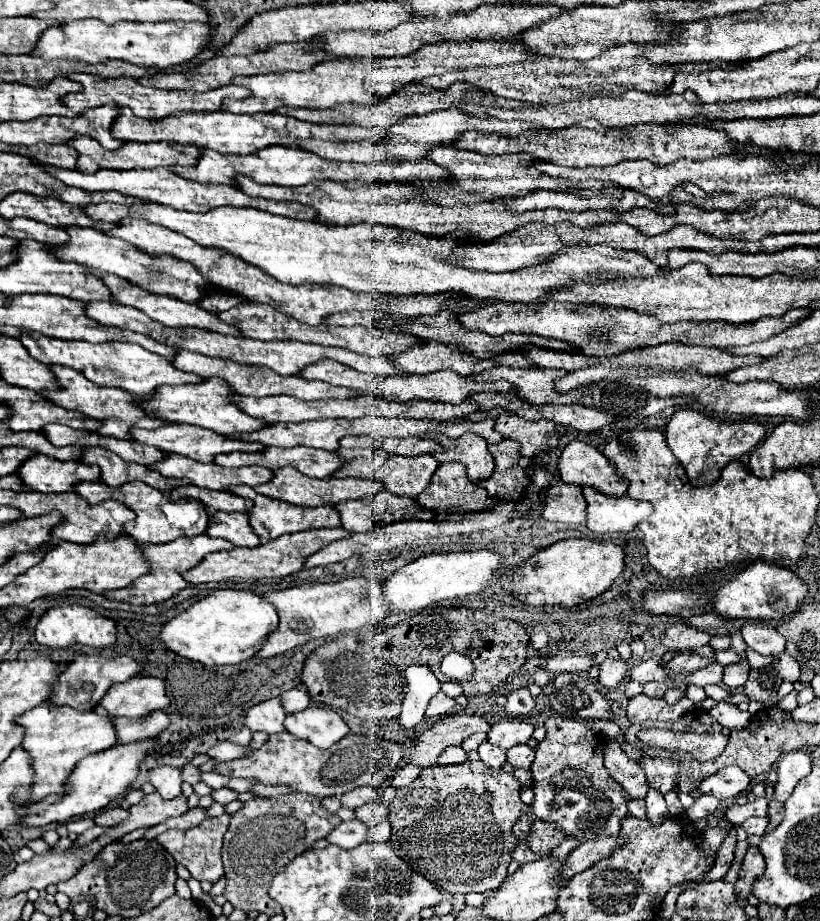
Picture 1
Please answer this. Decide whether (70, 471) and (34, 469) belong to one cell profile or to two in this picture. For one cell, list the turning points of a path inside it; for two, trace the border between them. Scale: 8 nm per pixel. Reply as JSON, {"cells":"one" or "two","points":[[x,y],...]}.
{"cells":"one","points":[[61,473]]}

